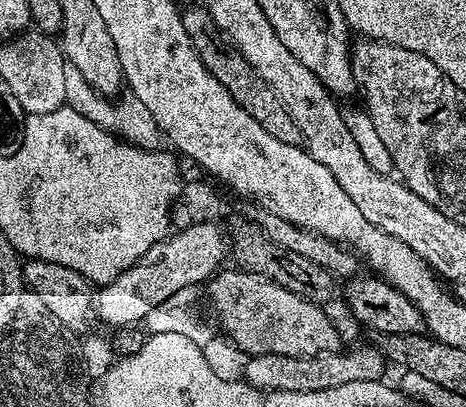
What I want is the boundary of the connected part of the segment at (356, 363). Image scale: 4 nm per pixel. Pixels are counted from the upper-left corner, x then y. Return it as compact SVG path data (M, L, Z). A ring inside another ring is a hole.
M374 345L354 347L351 351L339 349L312 357L264 355L261 356L260 363L262 363L261 386L267 391L315 391L332 389L336 385L348 385L348 381L381 380L382 370L388 367L386 356Z

